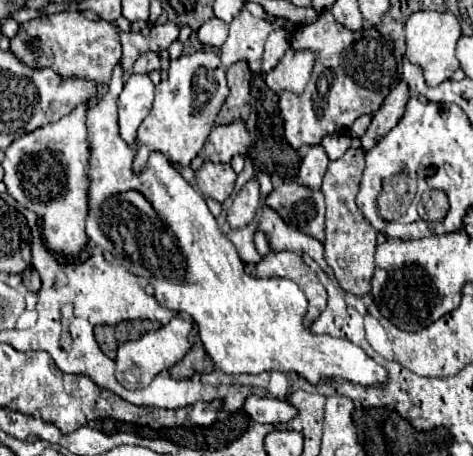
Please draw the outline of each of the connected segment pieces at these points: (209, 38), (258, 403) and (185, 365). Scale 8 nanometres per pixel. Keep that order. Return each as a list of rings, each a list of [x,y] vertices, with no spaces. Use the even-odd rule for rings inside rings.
[[[210,19],[208,23],[204,23],[198,29],[198,39],[202,45],[210,45],[210,47],[220,47],[224,43],[224,39],[228,37],[228,25],[222,19]]]
[[[250,395],[244,401],[244,411],[250,415],[252,421],[256,423],[286,423],[296,415],[296,409],[288,401],[280,399],[270,399],[270,397],[258,397]]]
[[[196,339],[196,341],[192,343],[192,349],[188,351],[188,355],[186,355],[182,361],[178,361],[176,365],[172,365],[172,367],[168,369],[168,373],[170,373],[174,379],[188,379],[188,377],[192,377],[192,375],[196,375],[196,373],[208,373],[208,371],[212,371],[212,369],[214,369],[212,359],[210,359],[208,353],[204,351],[202,341]]]

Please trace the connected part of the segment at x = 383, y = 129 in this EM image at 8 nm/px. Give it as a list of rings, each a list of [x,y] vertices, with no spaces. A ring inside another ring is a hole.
[[[400,81],[400,83],[390,91],[390,95],[384,99],[382,107],[374,113],[368,131],[366,131],[364,137],[360,139],[360,141],[362,141],[362,151],[370,151],[370,149],[402,119],[402,115],[404,115],[404,111],[406,111],[408,99],[410,99],[408,83],[406,83],[406,81]]]

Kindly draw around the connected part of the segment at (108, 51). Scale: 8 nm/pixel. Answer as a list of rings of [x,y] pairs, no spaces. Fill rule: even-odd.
[[[78,11],[42,15],[20,25],[16,37],[10,39],[10,51],[28,67],[48,67],[60,77],[88,79],[98,87],[106,87],[110,83],[114,67],[122,59],[120,27],[108,21],[90,21]]]

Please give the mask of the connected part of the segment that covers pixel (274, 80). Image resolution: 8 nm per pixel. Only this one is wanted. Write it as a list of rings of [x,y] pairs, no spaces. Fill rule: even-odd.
[[[294,47],[286,49],[278,65],[268,73],[264,73],[266,85],[276,93],[290,91],[300,95],[312,77],[312,67],[316,63],[316,57],[318,53],[310,49],[294,49]]]

